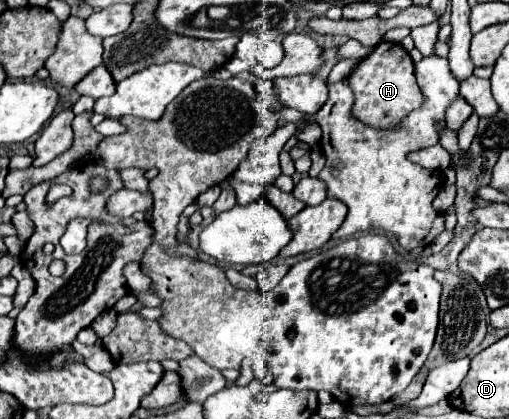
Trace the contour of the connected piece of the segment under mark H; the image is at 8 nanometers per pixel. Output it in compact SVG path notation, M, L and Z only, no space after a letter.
M381 42L377 44L369 56L365 56L355 70L349 74L349 86L355 94L353 114L365 126L373 126L377 130L393 130L401 124L405 116L413 110L419 110L425 104L425 96L415 82L413 60L409 52L401 44Z

